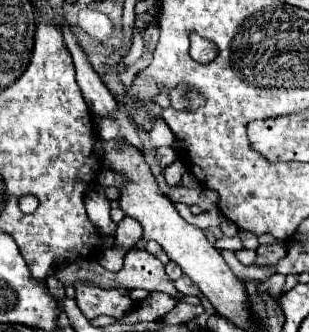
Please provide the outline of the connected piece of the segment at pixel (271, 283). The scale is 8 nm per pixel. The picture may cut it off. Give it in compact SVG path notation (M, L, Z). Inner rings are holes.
M275 273L269 281L263 281L263 283L261 283L261 289L263 289L263 291L269 291L269 295L275 297L277 291L283 291L283 285L285 285L285 275Z

